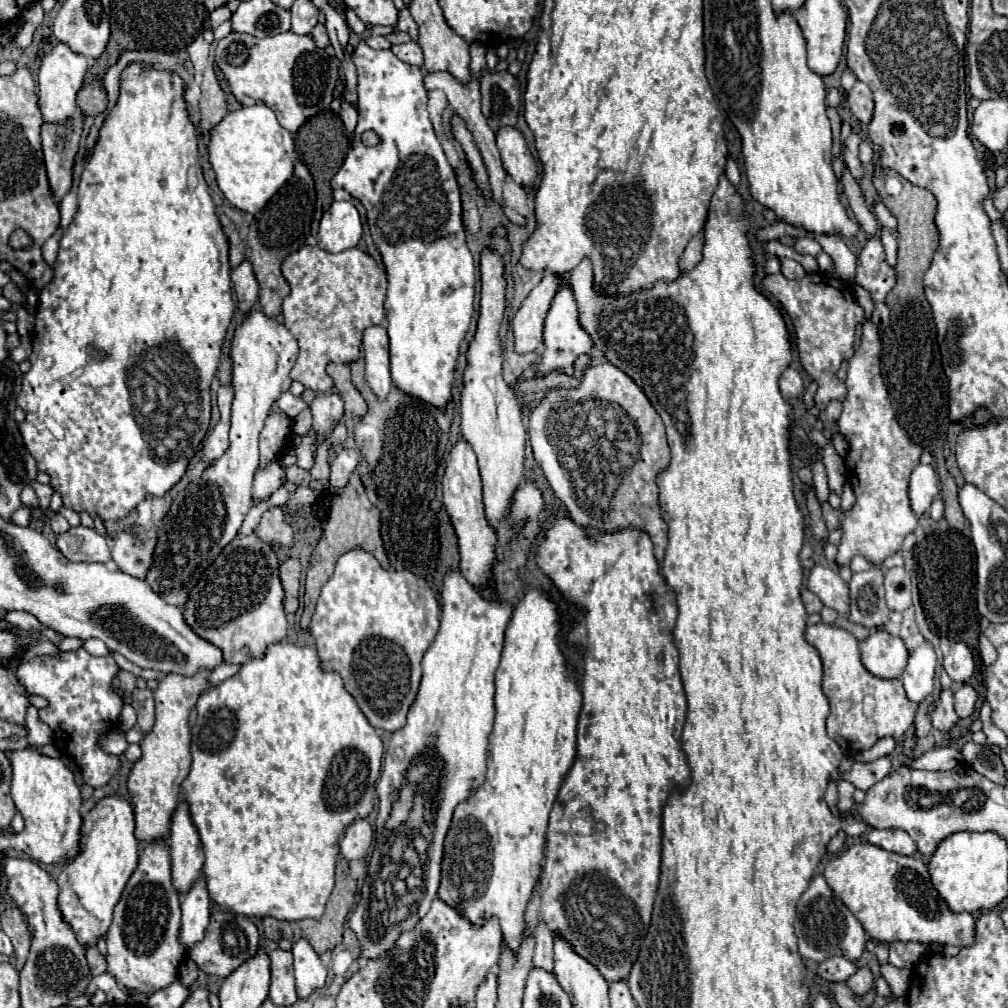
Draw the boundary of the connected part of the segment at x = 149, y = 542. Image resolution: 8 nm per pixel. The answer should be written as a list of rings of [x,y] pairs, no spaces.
[[[139,525],[133,531],[121,531],[111,545],[111,557],[121,571],[143,579],[147,575],[147,567],[151,567],[151,555],[155,551],[155,531],[147,531]]]

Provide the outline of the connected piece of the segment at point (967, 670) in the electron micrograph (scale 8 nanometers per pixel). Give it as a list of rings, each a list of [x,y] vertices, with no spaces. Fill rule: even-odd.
[[[961,641],[953,643],[949,655],[945,655],[945,659],[943,659],[943,667],[947,669],[949,677],[955,683],[967,683],[971,679],[971,675],[975,673],[975,661],[973,661],[969,647]]]

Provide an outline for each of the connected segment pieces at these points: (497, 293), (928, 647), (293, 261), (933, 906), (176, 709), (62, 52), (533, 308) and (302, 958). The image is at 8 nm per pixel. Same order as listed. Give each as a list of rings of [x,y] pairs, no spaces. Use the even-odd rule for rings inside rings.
[[[483,251],[481,255],[481,317],[477,325],[475,339],[469,345],[467,351],[467,371],[463,377],[463,393],[461,393],[461,433],[465,443],[475,451],[481,479],[483,479],[483,505],[485,505],[485,515],[487,521],[493,529],[499,527],[499,521],[509,515],[509,507],[513,501],[513,493],[523,481],[523,453],[525,453],[525,425],[523,425],[523,415],[521,415],[521,405],[515,399],[513,389],[509,383],[503,379],[503,357],[501,357],[501,345],[499,345],[499,325],[503,319],[505,311],[505,279],[503,279],[503,261],[497,253],[493,251]]]
[[[925,641],[919,649],[911,651],[905,673],[901,675],[901,683],[905,687],[909,701],[921,703],[927,695],[931,695],[935,681],[935,665],[937,659],[933,645],[929,641]]]
[[[305,245],[297,253],[285,257],[283,277],[291,287],[291,293],[283,301],[283,325],[299,341],[299,357],[291,369],[291,379],[315,393],[331,391],[333,379],[325,371],[327,363],[355,361],[359,357],[363,331],[371,325],[381,325],[385,319],[385,271],[371,255],[357,247],[329,253]]]
[[[853,843],[845,853],[837,853],[825,865],[823,877],[833,893],[845,903],[845,907],[857,917],[863,929],[877,941],[917,941],[917,943],[939,943],[939,945],[957,945],[969,947],[975,943],[975,917],[971,913],[953,913],[947,903],[939,899],[925,863],[917,857],[903,857],[871,843]]]
[[[203,669],[193,677],[165,675],[155,691],[155,723],[149,733],[141,739],[141,759],[133,765],[127,789],[131,793],[131,807],[135,813],[135,837],[141,843],[155,843],[165,839],[171,827],[171,817],[179,805],[179,783],[187,777],[191,767],[191,733],[189,733],[189,711],[195,707],[197,697],[209,687],[207,675],[211,671]]]
[[[59,43],[51,55],[43,59],[41,71],[39,71],[39,109],[45,123],[57,123],[65,125],[77,111],[75,95],[83,85],[83,77],[89,69],[89,59],[83,55],[75,55],[65,43]]]
[[[547,273],[539,285],[531,289],[531,293],[523,299],[521,309],[515,313],[511,321],[515,353],[531,353],[537,351],[543,343],[543,315],[547,315],[547,307],[551,307],[551,295],[555,295],[555,287],[559,287],[559,279]]]
[[[299,939],[297,943],[293,943],[293,957],[295,957],[297,997],[307,999],[313,991],[325,985],[327,969],[321,965],[319,955],[305,939]]]

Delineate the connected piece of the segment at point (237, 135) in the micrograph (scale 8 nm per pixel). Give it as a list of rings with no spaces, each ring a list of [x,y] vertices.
[[[265,103],[229,111],[223,121],[211,129],[209,163],[215,171],[217,185],[225,199],[245,213],[259,213],[267,205],[293,175],[295,161],[293,135],[277,123],[275,113]]]

